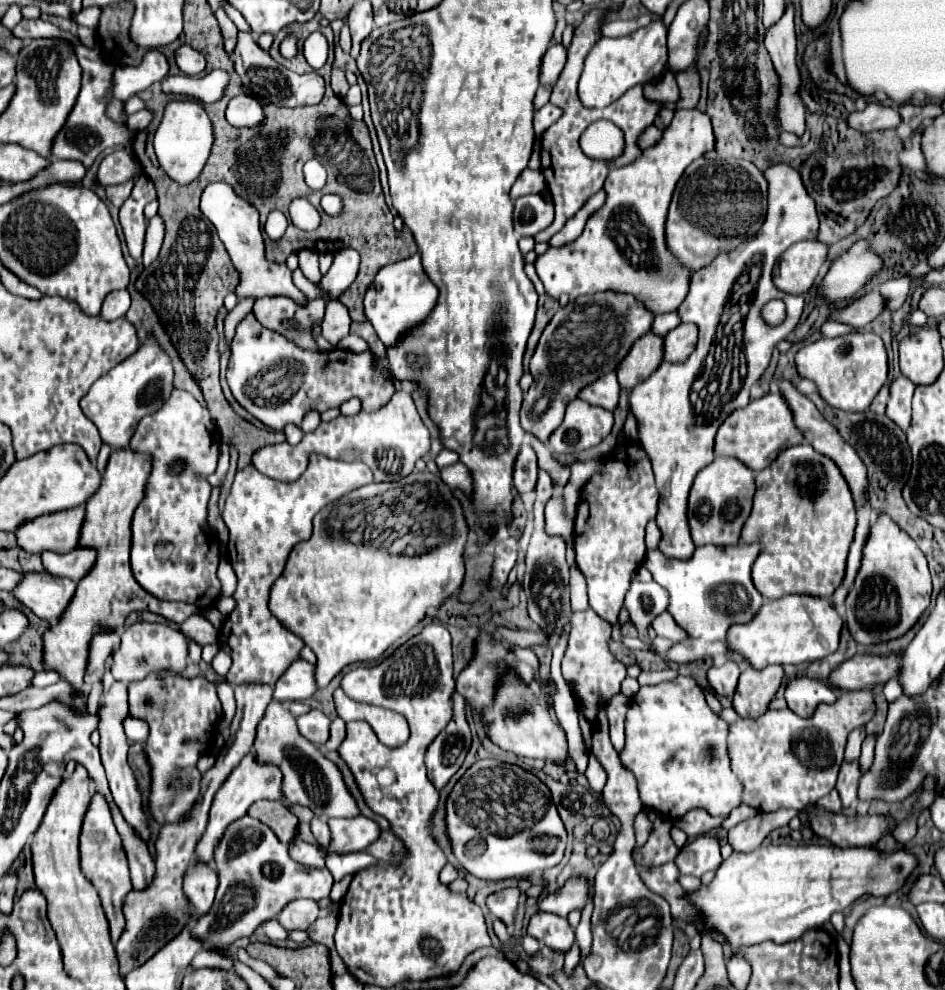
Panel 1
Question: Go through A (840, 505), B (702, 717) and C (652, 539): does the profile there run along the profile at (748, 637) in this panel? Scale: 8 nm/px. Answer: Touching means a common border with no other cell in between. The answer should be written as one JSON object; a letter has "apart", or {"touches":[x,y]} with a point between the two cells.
{"A":{"touches":[798,594]},"B":"apart","C":"apart"}

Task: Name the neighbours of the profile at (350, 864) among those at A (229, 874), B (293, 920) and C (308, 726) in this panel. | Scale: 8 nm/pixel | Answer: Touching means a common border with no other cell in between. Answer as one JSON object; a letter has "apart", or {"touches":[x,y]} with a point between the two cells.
{"A":{"touches":[330,872]},"B":"apart","C":"apart"}

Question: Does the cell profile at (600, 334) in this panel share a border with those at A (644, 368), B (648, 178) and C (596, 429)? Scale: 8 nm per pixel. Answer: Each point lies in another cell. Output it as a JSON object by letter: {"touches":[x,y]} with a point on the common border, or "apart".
{"A":{"touches":[629,350]},"B":{"touches":[618,294]},"C":{"touches":[562,418]}}

